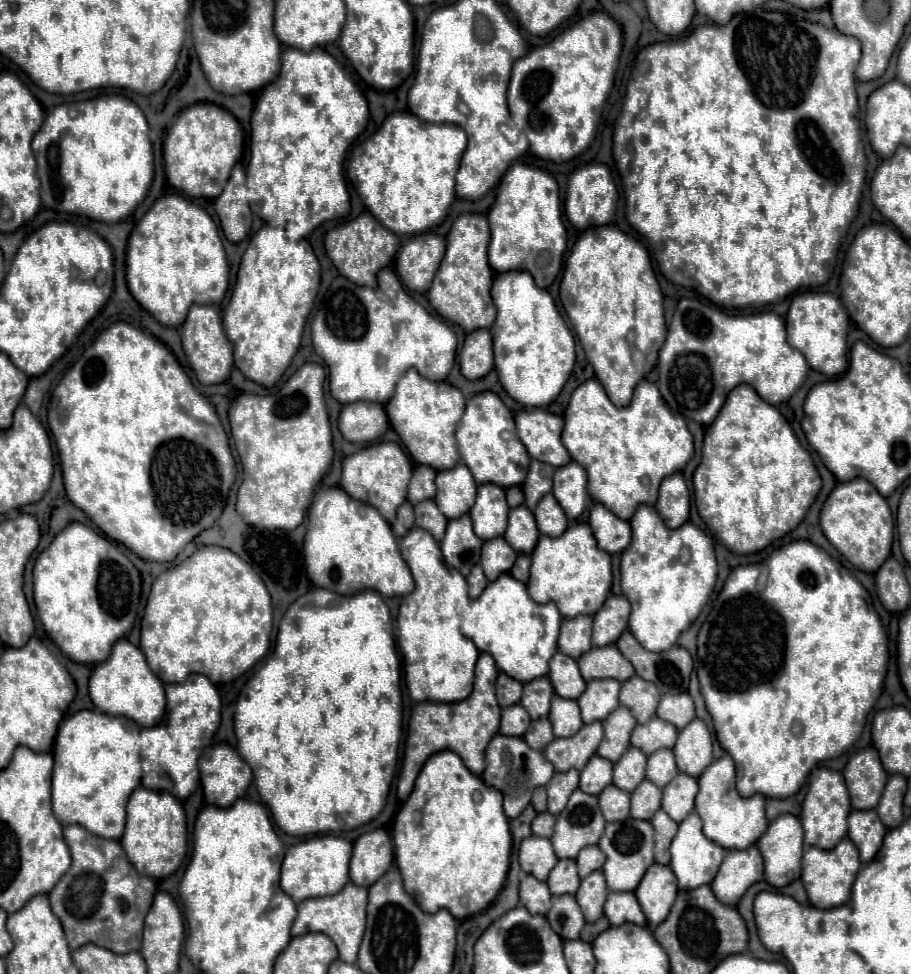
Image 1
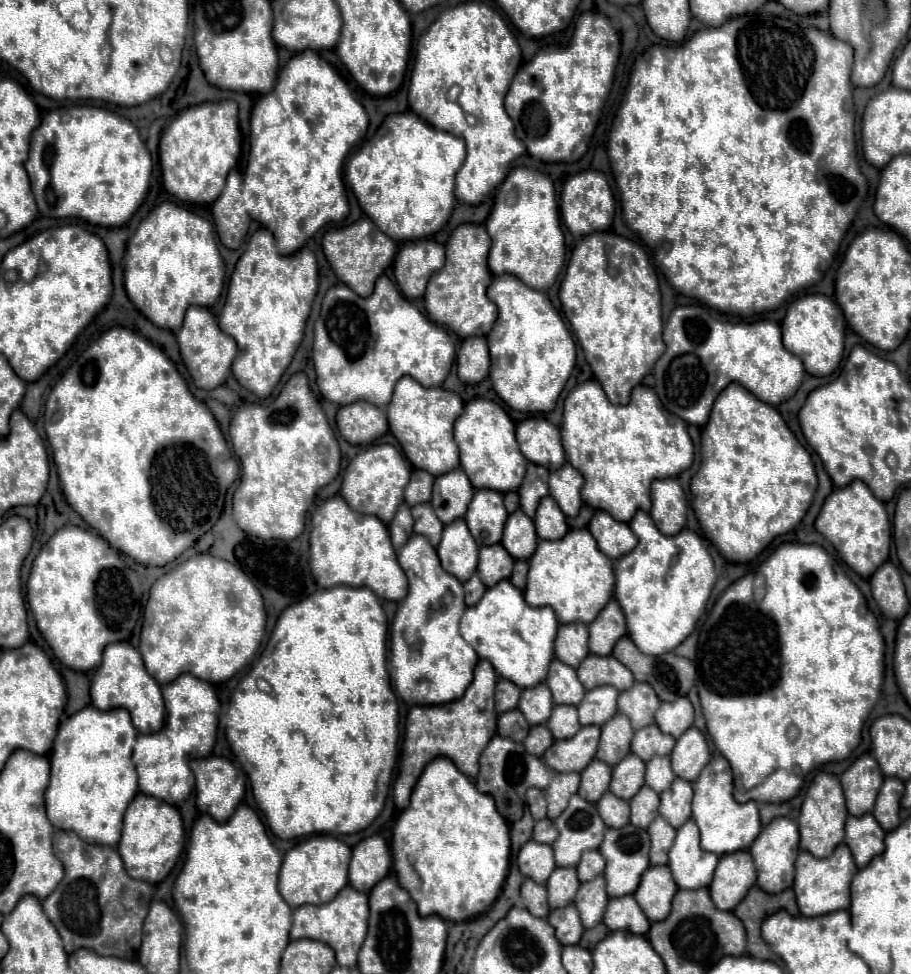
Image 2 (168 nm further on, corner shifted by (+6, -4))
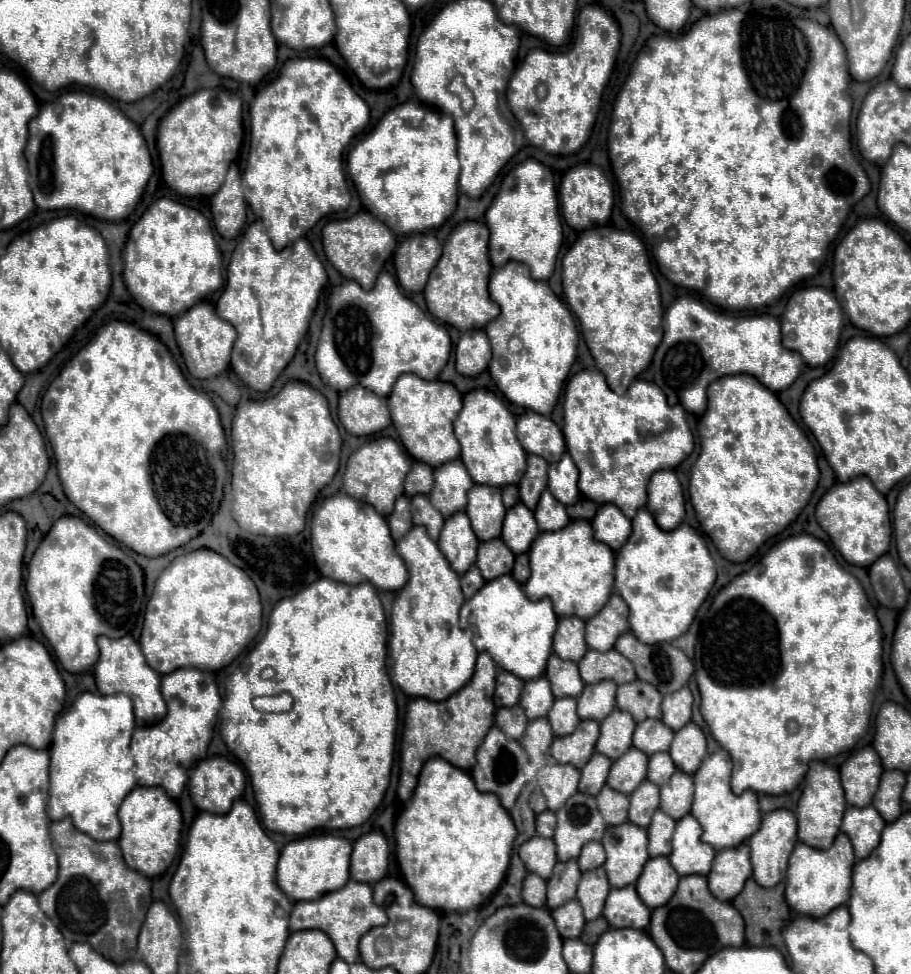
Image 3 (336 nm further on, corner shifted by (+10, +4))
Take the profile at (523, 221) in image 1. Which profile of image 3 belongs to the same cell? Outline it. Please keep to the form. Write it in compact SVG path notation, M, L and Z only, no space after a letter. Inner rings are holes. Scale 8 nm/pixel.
M526 159L516 165L502 179L500 191L486 211L486 225L490 229L488 253L494 269L508 261L522 261L530 267L534 279L548 279L556 267L556 257L562 245L562 223L552 171L536 159Z

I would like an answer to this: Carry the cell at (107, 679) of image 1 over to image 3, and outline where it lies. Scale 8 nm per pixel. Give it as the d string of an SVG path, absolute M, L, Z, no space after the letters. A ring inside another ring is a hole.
M126 635L120 639L98 637L98 647L100 647L100 659L94 665L94 679L98 691L102 695L126 693L134 703L137 725L154 725L162 721L162 717L166 715L166 703L160 693L160 675L148 667L140 651L140 645L130 635Z

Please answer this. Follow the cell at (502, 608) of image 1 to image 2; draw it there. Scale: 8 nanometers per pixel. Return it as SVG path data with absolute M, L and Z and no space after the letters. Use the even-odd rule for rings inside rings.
M500 581L498 585L490 587L484 597L478 601L478 605L468 607L462 615L462 633L474 633L472 637L476 637L476 653L482 659L488 659L496 673L502 675L508 681L514 681L518 687L526 689L526 687L534 687L538 683L542 683L546 679L548 673L548 665L554 659L554 639L556 639L556 631L558 631L558 619L554 615L554 609L550 607L530 607L526 605L522 591L516 589L510 581Z

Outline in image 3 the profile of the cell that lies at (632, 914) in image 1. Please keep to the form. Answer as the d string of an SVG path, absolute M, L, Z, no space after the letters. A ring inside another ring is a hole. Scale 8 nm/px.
M634 885L622 889L610 889L610 897L606 899L604 917L612 927L632 927L646 929L650 923L650 909L642 905Z

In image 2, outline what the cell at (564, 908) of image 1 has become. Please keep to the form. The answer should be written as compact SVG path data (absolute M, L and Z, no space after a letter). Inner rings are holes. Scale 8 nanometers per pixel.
M570 903L562 909L554 909L548 915L548 923L556 929L556 937L562 945L576 945L584 933L578 909Z

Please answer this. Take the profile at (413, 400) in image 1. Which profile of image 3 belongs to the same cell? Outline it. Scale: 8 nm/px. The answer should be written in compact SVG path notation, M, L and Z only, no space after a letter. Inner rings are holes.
M404 373L394 383L388 395L392 425L398 431L398 438L410 457L428 463L430 467L444 465L446 461L460 457L460 443L454 437L452 423L462 409L462 393L444 381L426 381L418 375Z

